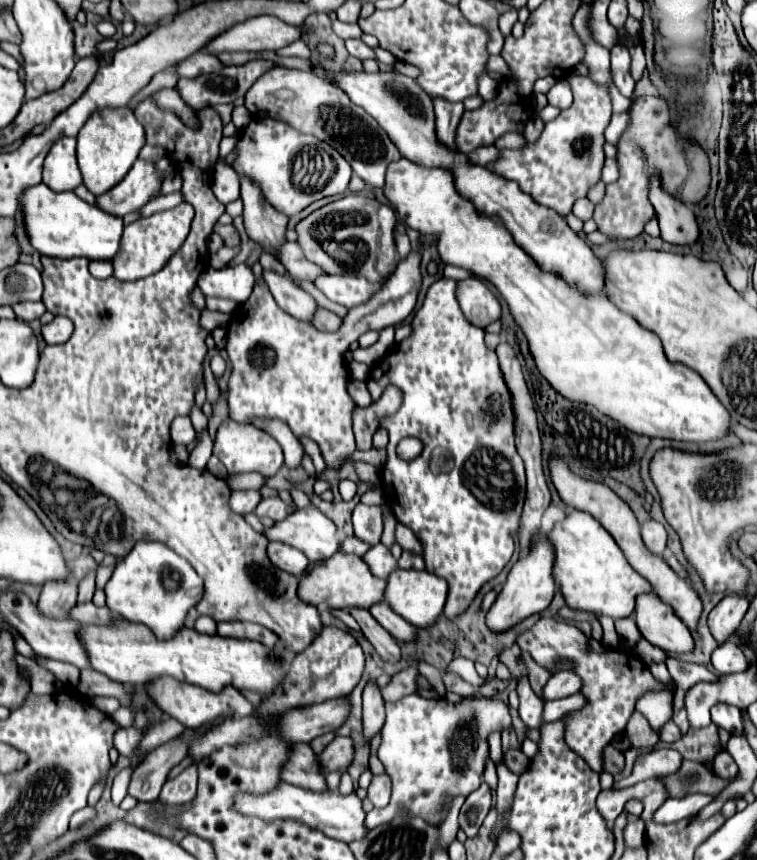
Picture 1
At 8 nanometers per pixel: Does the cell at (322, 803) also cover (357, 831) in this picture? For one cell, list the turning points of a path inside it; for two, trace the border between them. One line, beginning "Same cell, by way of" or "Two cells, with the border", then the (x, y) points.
Same cell, by way of (338, 816)

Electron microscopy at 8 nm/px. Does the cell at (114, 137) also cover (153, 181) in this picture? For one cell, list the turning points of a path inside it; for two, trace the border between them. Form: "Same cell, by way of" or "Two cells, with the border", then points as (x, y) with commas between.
Two cells, with the border (97, 197), (114, 188), (116, 184), (119, 184), (138, 159)

